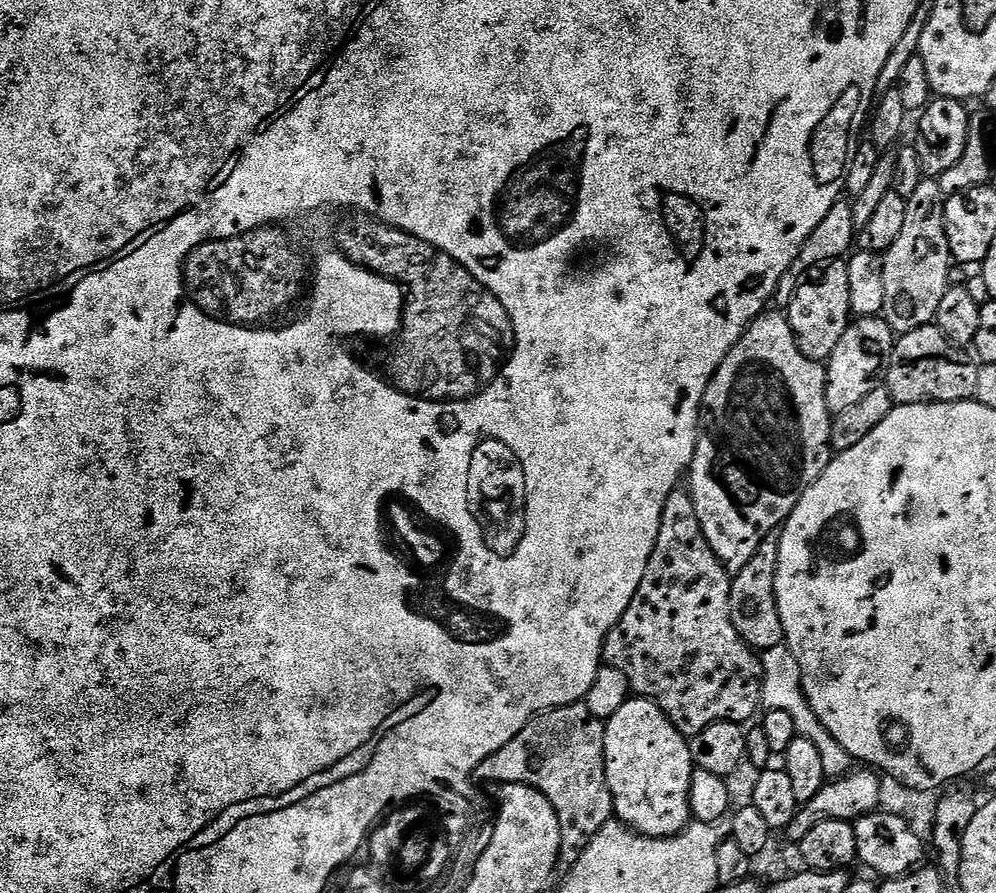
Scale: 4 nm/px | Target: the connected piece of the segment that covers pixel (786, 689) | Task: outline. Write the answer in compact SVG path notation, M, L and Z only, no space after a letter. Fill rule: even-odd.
M784 644L774 646L762 653L760 664L764 668L764 684L760 687L761 705L770 712L786 710L786 714L790 714L790 718L794 718L797 733L810 742L814 742L814 746L818 746L818 754L822 754L822 770L825 777L835 778L853 771L852 755L830 735L826 726L822 726L822 722L814 714L814 710L808 705L808 699L804 693L804 683L800 677L800 667L792 651Z

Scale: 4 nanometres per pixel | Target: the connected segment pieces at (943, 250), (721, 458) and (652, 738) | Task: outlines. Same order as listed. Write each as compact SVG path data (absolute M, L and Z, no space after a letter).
M925 178L921 180L918 190L906 197L906 218L902 225L902 231L898 233L898 239L894 246L883 253L882 259L882 302L884 311L882 318L892 327L893 333L903 334L913 332L922 326L933 323L938 314L938 305L942 303L942 294L950 286L948 275L954 269L954 261L950 254L950 242L946 238L946 226L944 225L945 195L940 188L939 179Z
M768 310L756 317L749 324L742 338L722 358L718 370L710 378L710 382L704 391L704 402L700 410L700 435L696 438L696 453L692 459L690 477L692 476L692 501L694 510L698 510L698 522L702 522L702 534L706 534L706 542L710 542L710 550L722 562L722 566L730 574L735 574L754 558L754 550L762 546L762 538L766 534L777 531L788 519L788 515L798 506L804 491L824 473L826 466L833 458L832 439L830 430L832 429L833 413L828 411L826 406L826 382L828 381L827 367L819 360L806 358L794 338L794 330L790 330L790 322L787 315L780 310Z
M629 698L626 706L606 721L604 726L604 765L606 782L612 795L612 811L615 819L627 824L629 829L641 836L663 838L677 836L692 820L690 810L690 778L692 777L692 755L688 740L671 724L657 704L643 698Z

